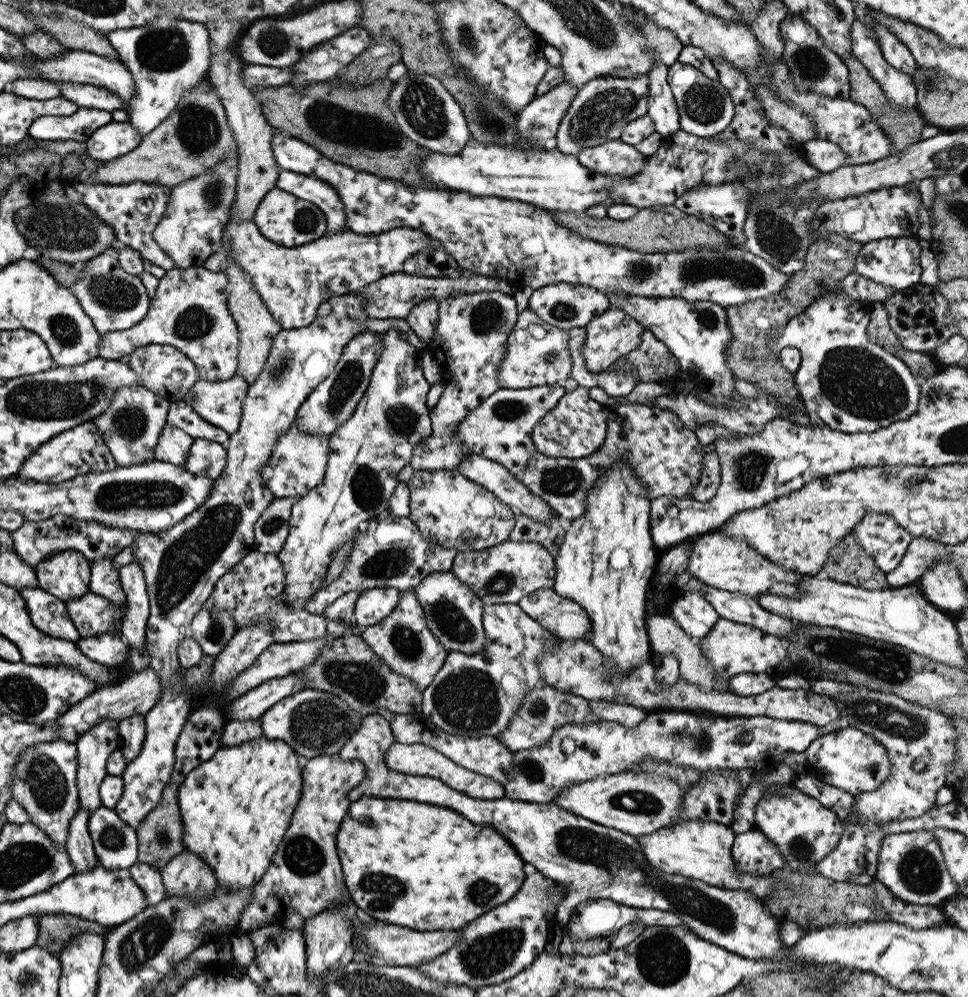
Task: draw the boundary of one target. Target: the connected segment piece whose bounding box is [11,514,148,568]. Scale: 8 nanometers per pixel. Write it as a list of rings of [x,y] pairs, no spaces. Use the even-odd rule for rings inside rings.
[[[57,514],[42,521],[24,521],[16,530],[11,531],[15,553],[28,565],[36,567],[39,562],[63,550],[77,550],[91,563],[104,556],[116,556],[122,549],[131,546],[138,535],[148,532],[125,528],[106,528],[100,522],[74,520],[68,516]]]

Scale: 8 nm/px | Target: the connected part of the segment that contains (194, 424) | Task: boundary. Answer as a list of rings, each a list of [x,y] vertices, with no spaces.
[[[183,400],[169,403],[167,424],[187,433],[192,439],[206,439],[226,446],[230,438],[230,435],[224,430],[203,420]]]

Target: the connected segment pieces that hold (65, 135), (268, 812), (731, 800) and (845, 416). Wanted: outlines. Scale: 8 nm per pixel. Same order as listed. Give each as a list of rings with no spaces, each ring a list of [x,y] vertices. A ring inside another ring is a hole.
[[[78,107],[70,116],[40,116],[28,128],[28,135],[40,140],[77,140],[87,142],[90,135],[112,121],[108,111]]]
[[[260,738],[231,746],[221,746],[210,760],[192,769],[176,791],[180,816],[184,824],[184,849],[195,852],[213,868],[217,886],[229,890],[244,890],[253,886],[271,866],[274,853],[288,832],[290,819],[302,797],[302,768],[307,759],[295,752],[283,740]]]
[[[736,770],[704,771],[700,783],[684,796],[682,821],[716,821],[730,825],[736,798],[744,792]]]
[[[838,289],[836,293],[830,292],[820,296],[804,312],[794,316],[786,324],[784,334],[778,340],[772,340],[767,344],[772,356],[787,347],[800,351],[802,362],[795,373],[795,385],[801,400],[801,408],[814,425],[844,434],[878,432],[880,428],[888,428],[896,422],[908,420],[918,410],[919,400],[922,398],[921,380],[892,352],[888,353],[882,346],[868,341],[866,328],[870,324],[873,306],[871,301],[848,299],[848,295]]]

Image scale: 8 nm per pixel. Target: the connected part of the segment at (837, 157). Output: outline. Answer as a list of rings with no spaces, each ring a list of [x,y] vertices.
[[[812,139],[803,144],[804,158],[821,173],[830,173],[849,164],[841,148],[829,140]]]

